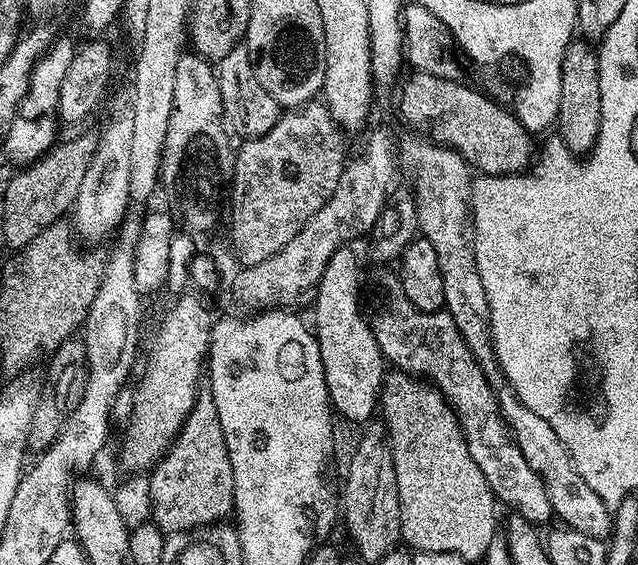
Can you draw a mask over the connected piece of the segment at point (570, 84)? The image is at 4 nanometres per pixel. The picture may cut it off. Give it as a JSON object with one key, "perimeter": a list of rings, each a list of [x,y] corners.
{"perimeter":[[[573,40],[565,48],[565,56],[561,60],[561,108],[557,119],[557,130],[572,154],[586,156],[595,146],[600,128],[599,56],[596,47],[590,41]]]}

